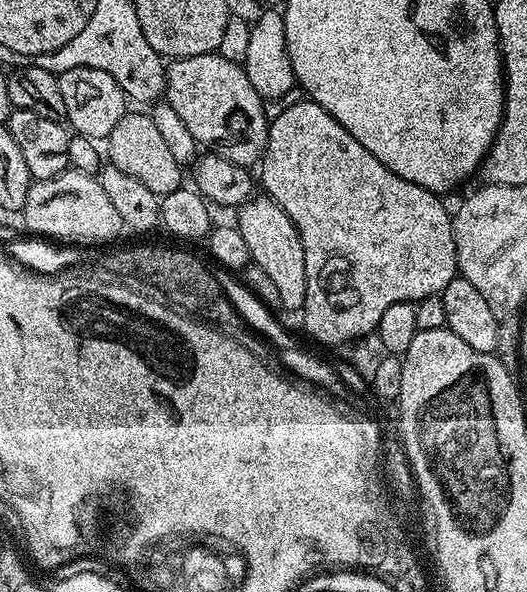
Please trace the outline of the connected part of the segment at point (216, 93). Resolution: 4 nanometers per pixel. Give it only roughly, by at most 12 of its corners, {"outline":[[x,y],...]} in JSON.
{"outline":[[174,58],[164,101],[194,143],[253,168],[266,103],[244,65]]}

